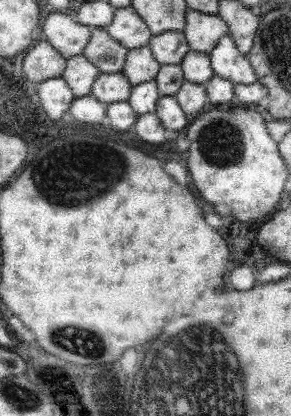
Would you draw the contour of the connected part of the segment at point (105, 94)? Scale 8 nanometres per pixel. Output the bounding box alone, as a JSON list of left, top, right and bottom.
[90,73,132,105]

